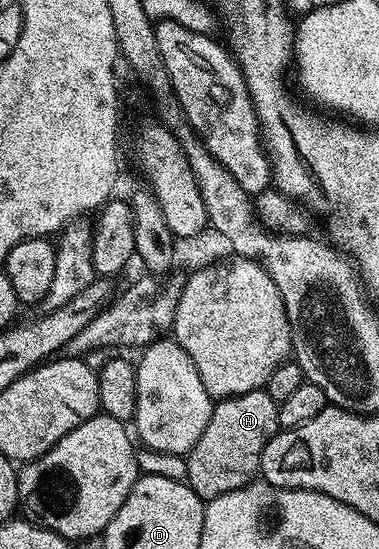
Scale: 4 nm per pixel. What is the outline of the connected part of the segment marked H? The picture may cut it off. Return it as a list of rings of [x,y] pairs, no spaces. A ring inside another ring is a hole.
[[[266,390],[247,392],[241,396],[226,396],[212,405],[210,422],[202,430],[202,438],[186,454],[188,474],[186,483],[207,502],[230,490],[253,483],[260,472],[260,453],[271,436],[281,431],[276,413],[278,405]]]

